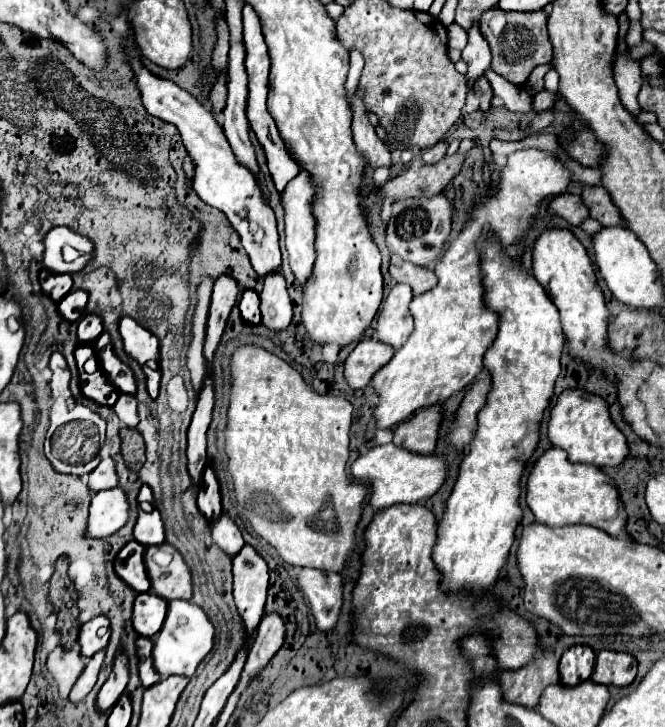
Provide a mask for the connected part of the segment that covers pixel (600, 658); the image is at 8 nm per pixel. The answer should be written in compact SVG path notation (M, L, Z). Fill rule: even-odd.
M601 650L597 654L597 664L591 680L605 686L629 686L637 676L637 660L625 652Z

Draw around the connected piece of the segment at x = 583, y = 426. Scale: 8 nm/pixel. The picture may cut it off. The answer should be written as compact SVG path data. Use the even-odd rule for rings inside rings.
M583 388L565 390L551 410L549 440L553 446L563 448L571 462L595 464L595 466L617 466L627 458L627 440L623 432L613 424L607 402L601 396L589 394Z

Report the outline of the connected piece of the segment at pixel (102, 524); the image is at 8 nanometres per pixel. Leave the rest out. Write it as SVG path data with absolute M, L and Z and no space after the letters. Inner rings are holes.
M115 486L93 494L89 508L89 536L107 538L123 528L129 520L129 500L123 488Z

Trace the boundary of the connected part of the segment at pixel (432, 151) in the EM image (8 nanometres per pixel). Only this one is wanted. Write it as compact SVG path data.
M441 140L441 142L437 142L433 148L427 148L425 152L423 152L423 162L425 164L435 164L435 162L439 162L443 156L445 156L445 152L447 152L447 142L445 140Z

